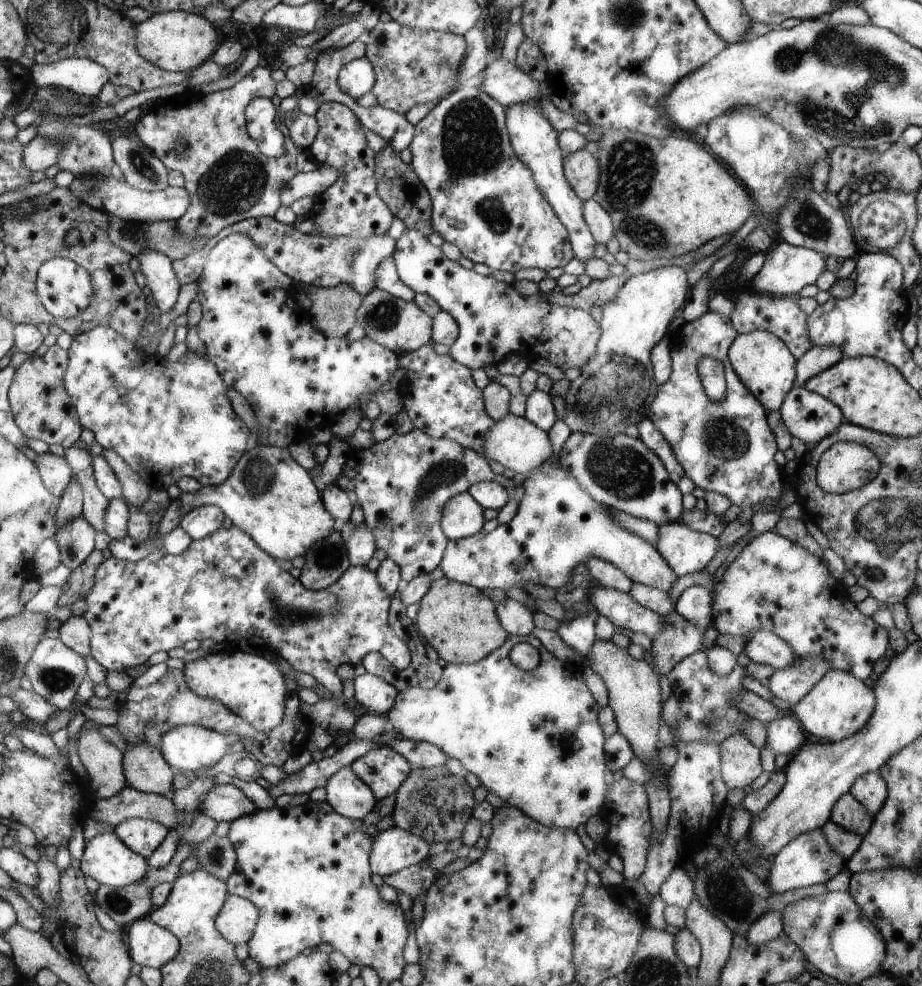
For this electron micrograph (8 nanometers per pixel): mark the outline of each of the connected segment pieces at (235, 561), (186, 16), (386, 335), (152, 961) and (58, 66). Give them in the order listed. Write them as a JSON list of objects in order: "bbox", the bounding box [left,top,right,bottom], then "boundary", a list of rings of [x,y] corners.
[{"bbox":[83,525,413,692],"boundary":[[[234,525],[230,526],[230,528],[220,527],[214,534],[202,540],[192,541],[192,544],[188,546],[188,550],[182,552],[182,554],[166,555],[164,558],[156,560],[156,562],[148,562],[145,559],[141,561],[125,561],[118,560],[114,556],[106,559],[100,564],[100,568],[96,570],[94,588],[86,596],[86,604],[88,604],[88,610],[86,610],[86,614],[83,617],[90,625],[91,630],[91,659],[101,664],[102,668],[105,668],[108,672],[126,673],[128,669],[144,664],[154,652],[182,647],[188,640],[201,641],[208,638],[212,638],[214,643],[218,644],[230,644],[232,642],[240,642],[240,640],[248,640],[250,644],[262,649],[264,652],[270,654],[274,652],[282,656],[293,670],[311,674],[318,683],[323,684],[331,692],[339,691],[342,686],[341,680],[338,680],[338,676],[334,674],[336,668],[342,666],[342,664],[350,664],[352,667],[358,666],[363,662],[363,658],[368,652],[378,652],[398,670],[408,668],[408,664],[413,662],[411,647],[396,634],[392,626],[390,618],[392,615],[391,594],[379,584],[375,572],[372,572],[368,566],[350,566],[330,587],[313,591],[312,589],[304,588],[302,581],[298,580],[298,578],[292,578],[290,571],[286,572],[284,568],[280,568],[280,564],[276,566],[276,557],[261,549],[247,532]]]},{"bbox":[137,11,218,72],"boundary":[[[184,11],[154,13],[151,18],[137,25],[137,37],[139,52],[152,64],[168,72],[194,71],[215,54],[218,46],[218,34],[214,26],[202,15]]]},{"bbox":[357,288,434,356],"boundary":[[[379,288],[372,289],[364,296],[357,312],[357,322],[364,328],[365,336],[391,349],[399,356],[414,352],[430,342],[430,336],[434,331],[430,314],[424,312],[414,301],[400,300],[400,297],[392,296],[392,293],[382,292]]]},{"bbox":[125,916,179,969],"boundary":[[[140,916],[129,925],[125,940],[132,960],[142,967],[159,969],[179,955],[179,938],[149,916]]]},{"bbox":[30,57,110,100],"boundary":[[[84,57],[63,58],[50,66],[36,63],[30,70],[31,80],[37,88],[66,88],[86,100],[97,96],[100,89],[110,83],[104,66]]]}]

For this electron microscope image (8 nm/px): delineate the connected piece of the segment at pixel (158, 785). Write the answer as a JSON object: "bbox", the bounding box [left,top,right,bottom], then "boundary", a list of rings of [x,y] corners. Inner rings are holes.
{"bbox":[123,740,173,796],"boundary":[[[125,740],[123,765],[126,769],[127,786],[140,792],[155,793],[160,796],[173,795],[171,765],[163,753],[155,746],[144,740]]]}

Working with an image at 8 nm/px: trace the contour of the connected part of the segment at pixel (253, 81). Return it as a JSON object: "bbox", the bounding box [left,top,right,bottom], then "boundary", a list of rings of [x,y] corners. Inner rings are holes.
{"bbox":[136,66,299,242],"boundary":[[[257,66],[242,80],[232,87],[218,90],[210,94],[187,89],[180,96],[158,99],[146,112],[137,119],[136,136],[152,154],[163,159],[168,170],[178,170],[184,176],[185,188],[191,194],[191,207],[182,219],[178,220],[178,232],[186,234],[190,240],[208,242],[224,235],[233,224],[259,218],[272,218],[280,208],[280,192],[282,188],[298,174],[296,157],[299,154],[295,141],[290,138],[287,121],[276,118],[276,124],[284,135],[284,154],[278,158],[268,157],[262,152],[258,142],[247,131],[246,110],[252,100],[259,97],[269,98],[277,108],[281,99],[274,94],[274,82],[270,76],[270,68]],[[184,138],[188,141],[186,158],[168,155],[174,144]]]}

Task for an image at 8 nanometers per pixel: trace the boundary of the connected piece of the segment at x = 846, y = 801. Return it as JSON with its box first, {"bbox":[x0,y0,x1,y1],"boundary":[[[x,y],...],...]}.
{"bbox":[831,793,875,837],"boundary":[[[846,793],[835,804],[831,821],[845,830],[856,832],[864,837],[871,830],[875,817],[868,812],[861,801],[856,800],[852,793]]]}

